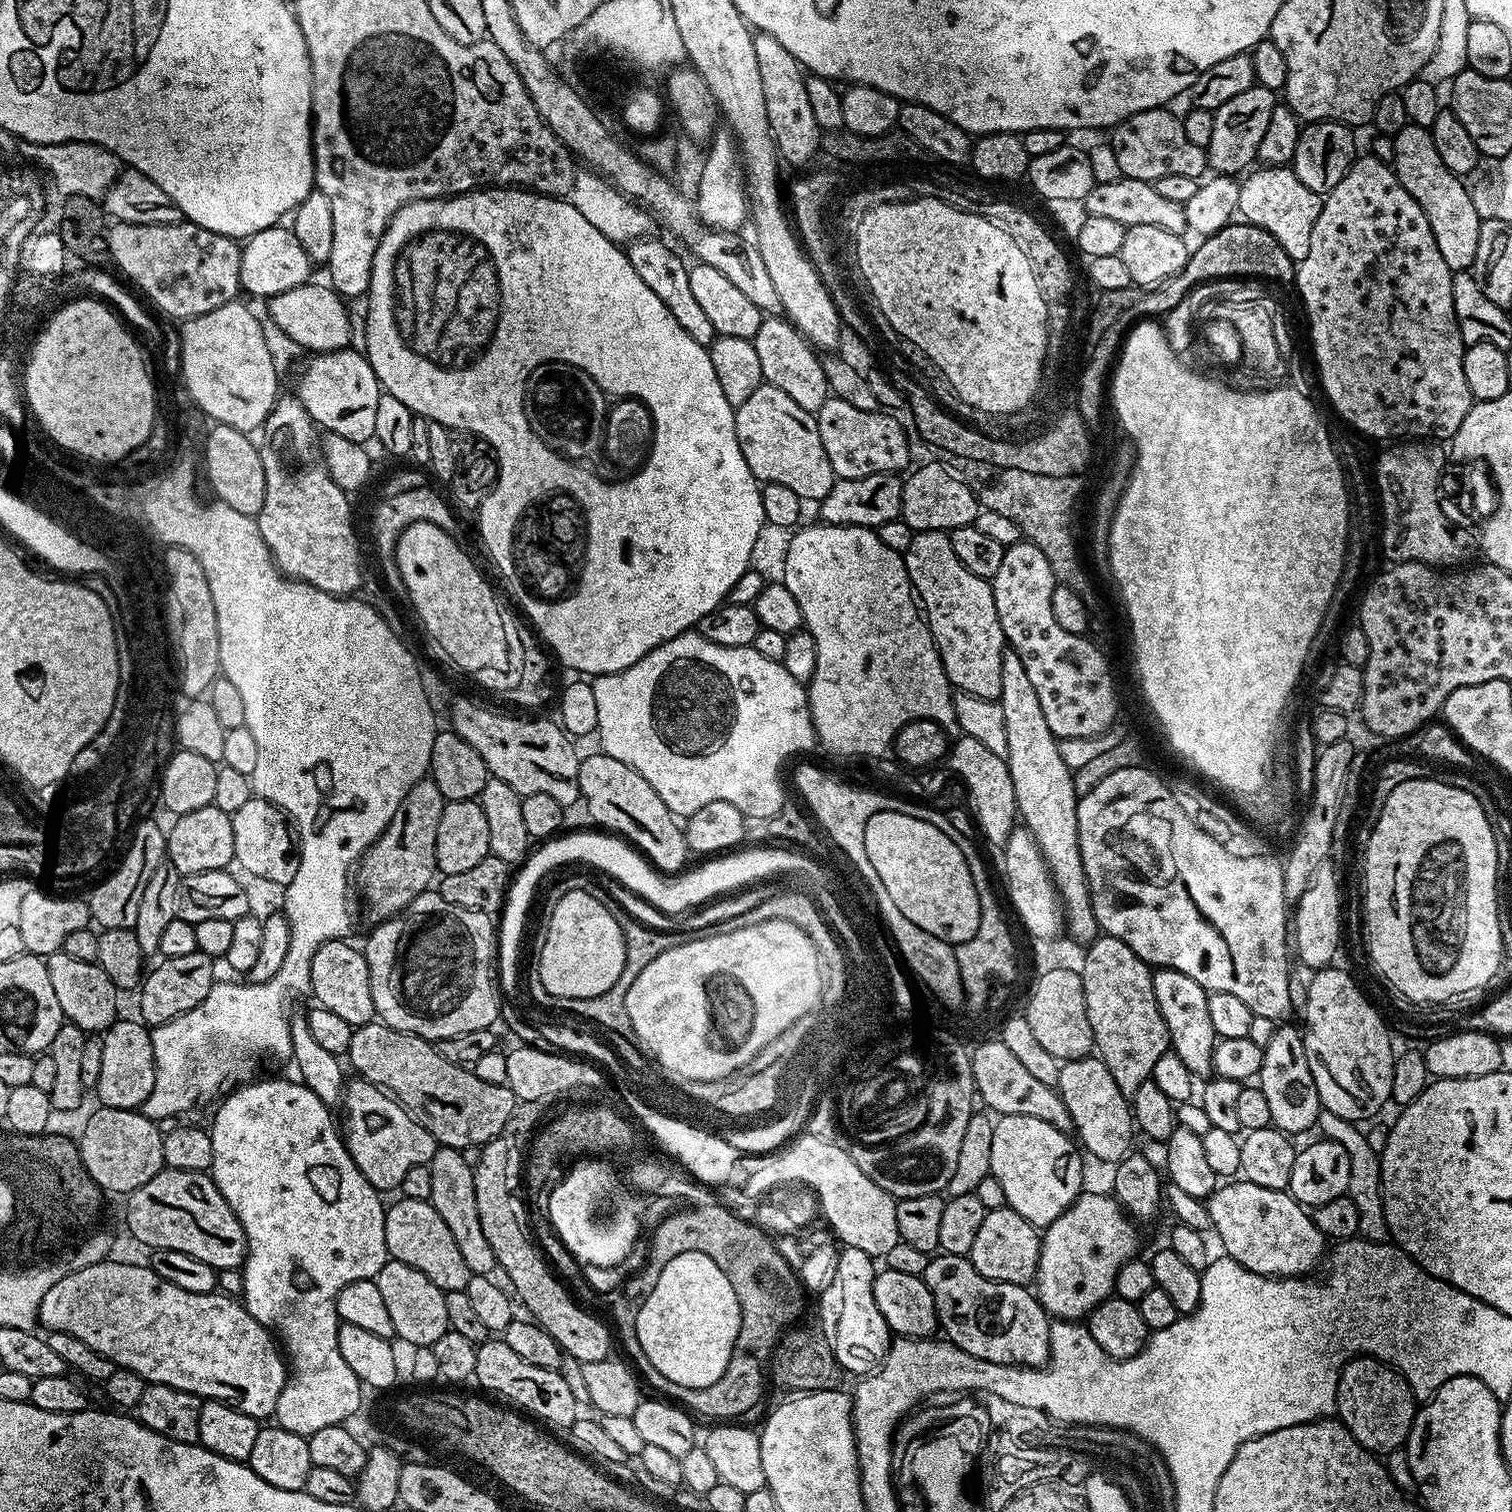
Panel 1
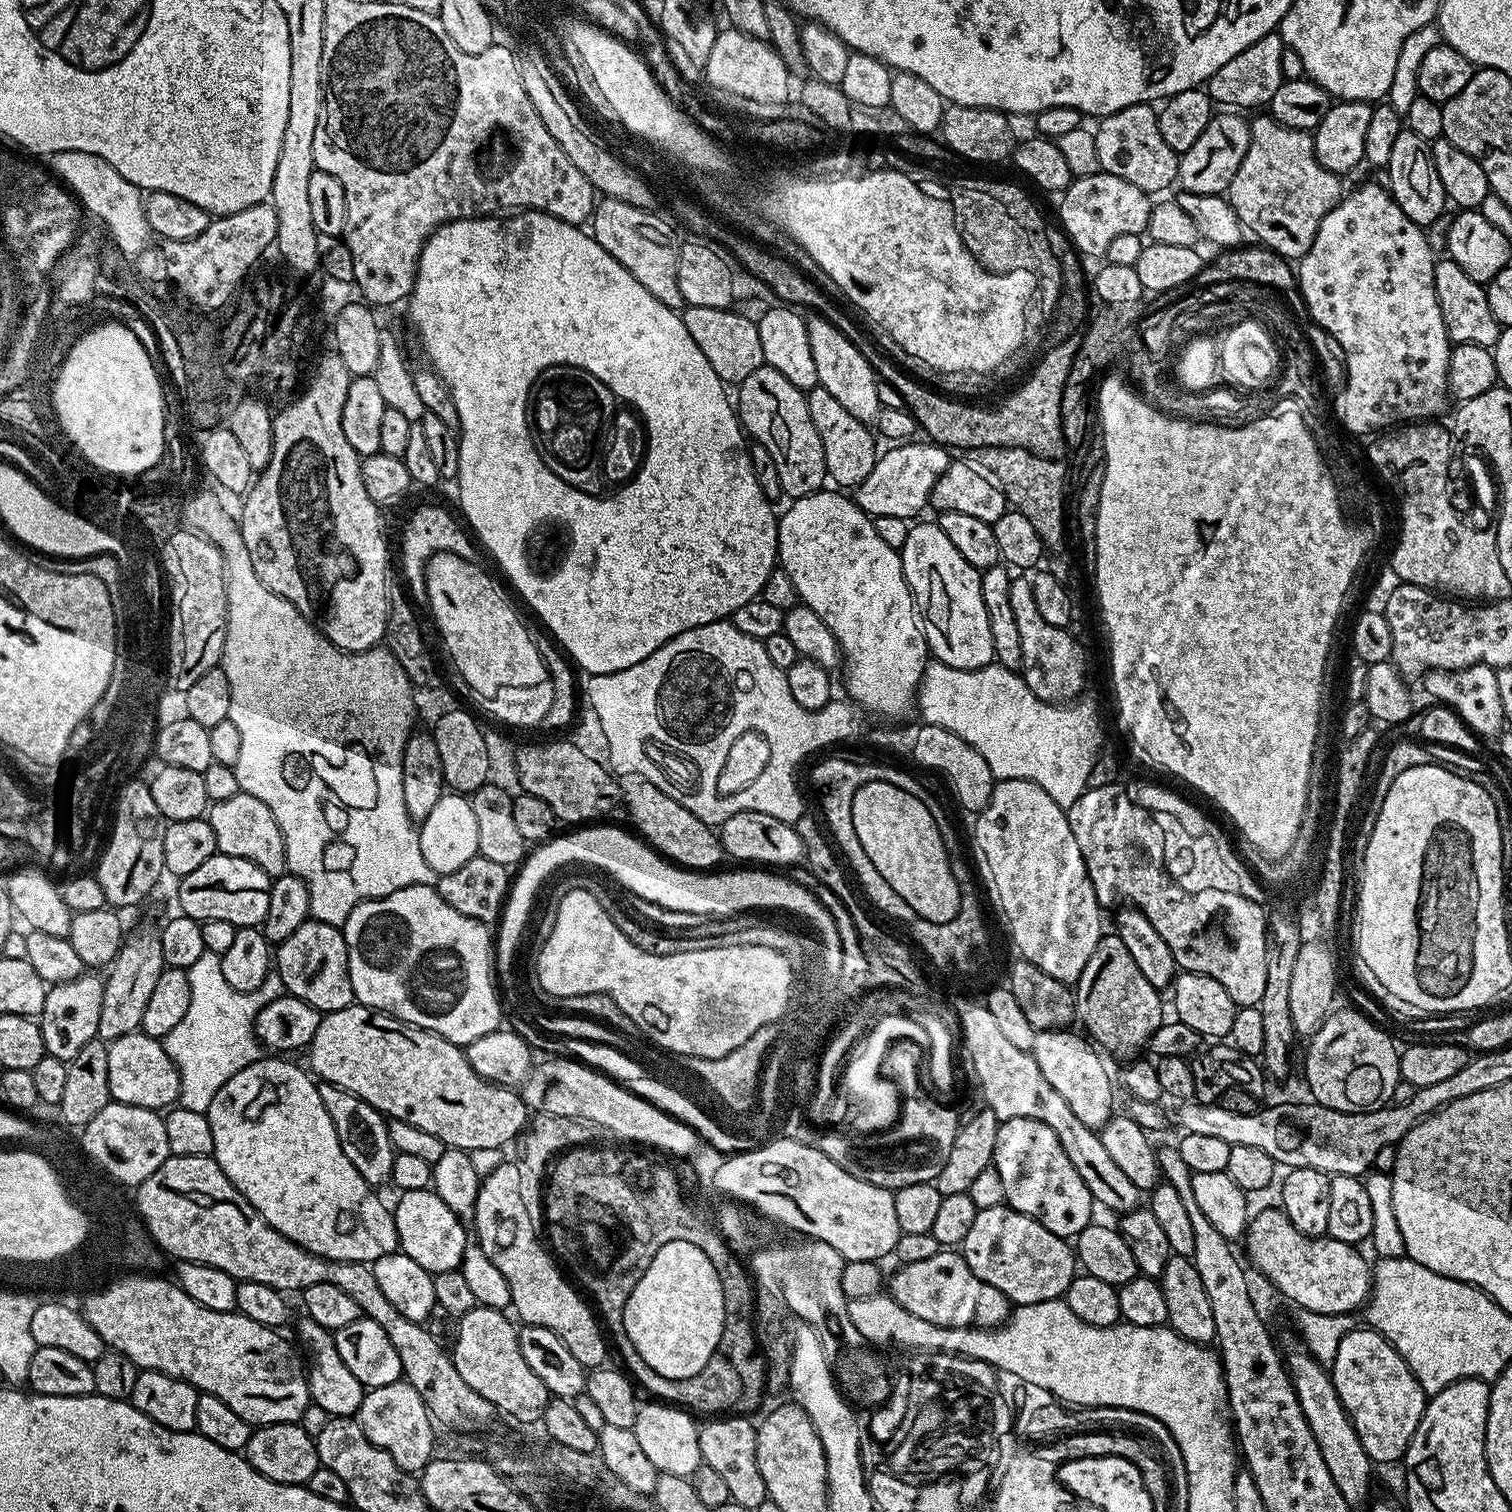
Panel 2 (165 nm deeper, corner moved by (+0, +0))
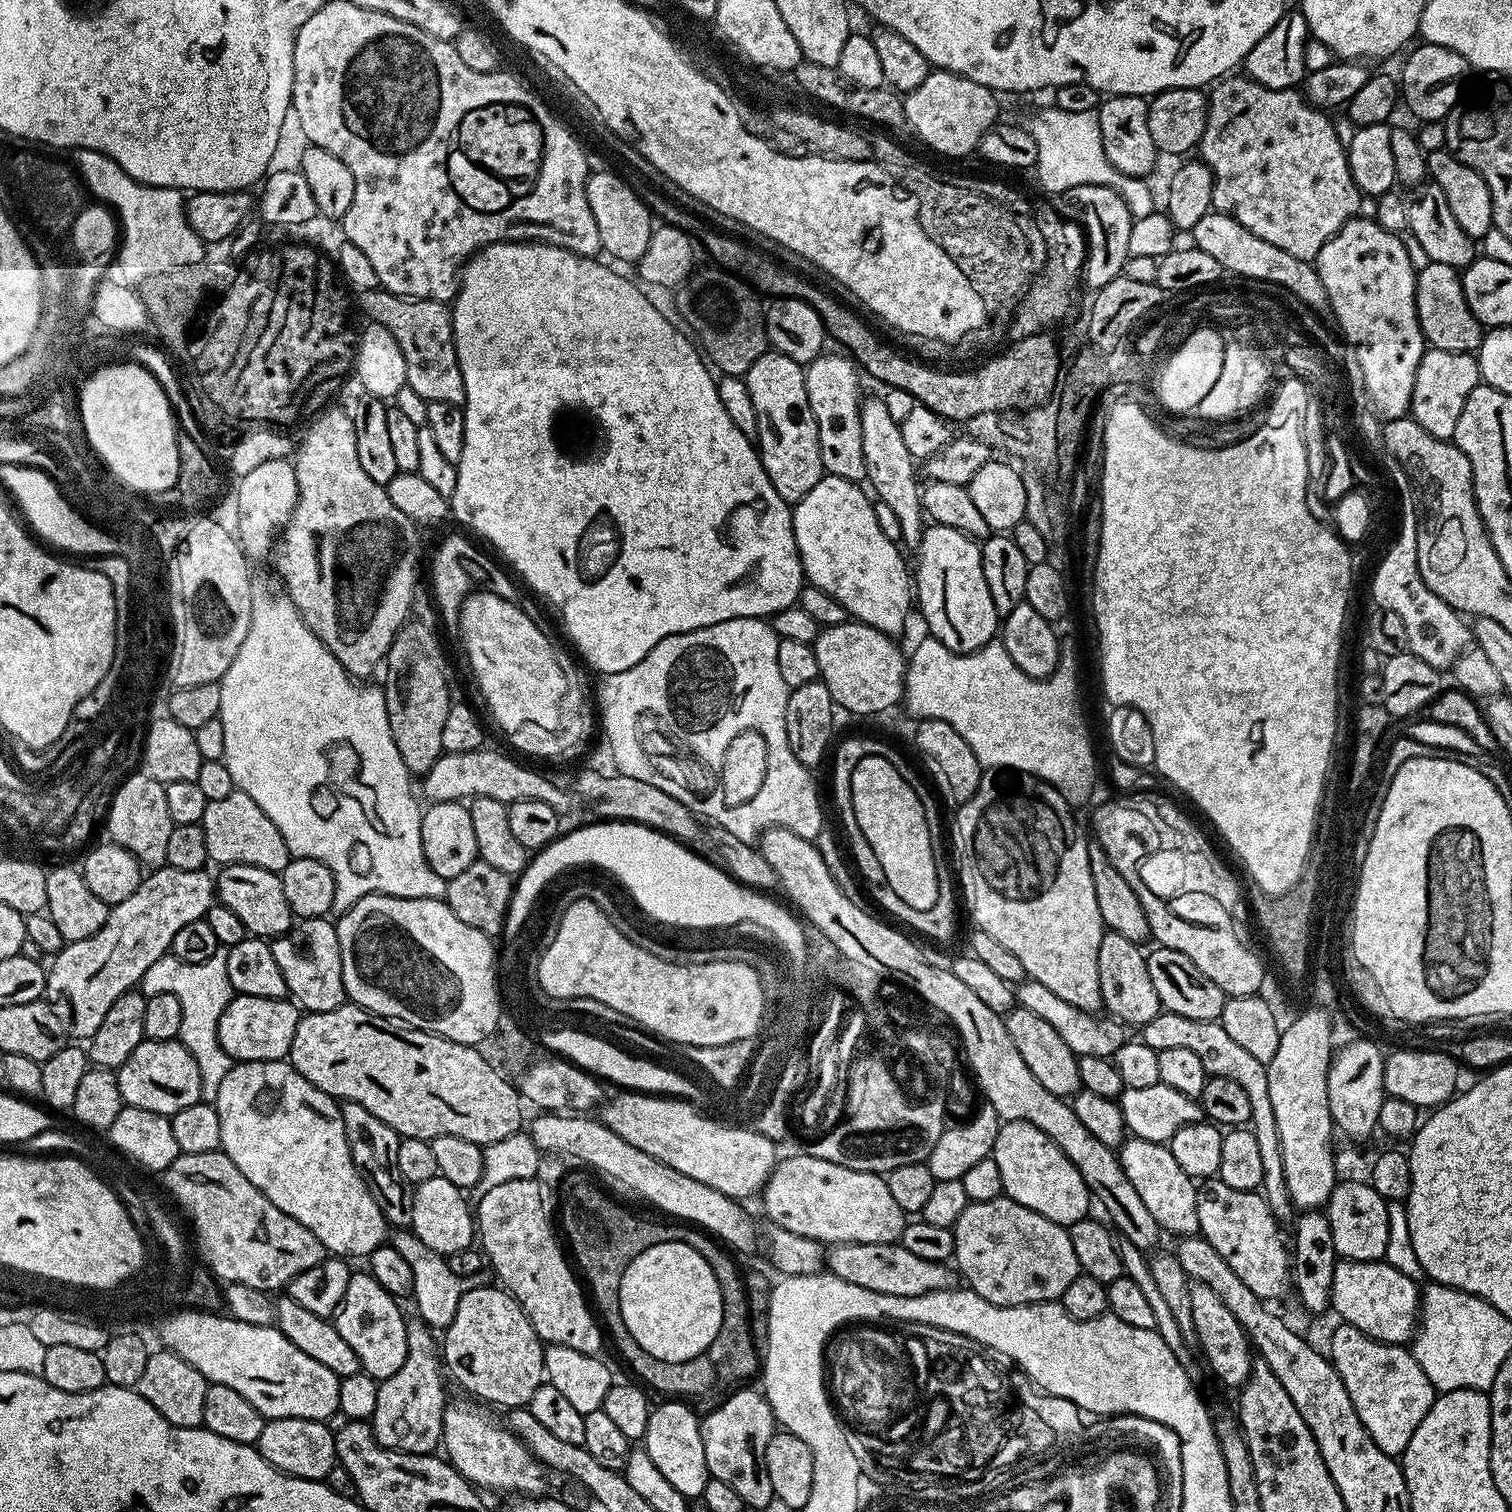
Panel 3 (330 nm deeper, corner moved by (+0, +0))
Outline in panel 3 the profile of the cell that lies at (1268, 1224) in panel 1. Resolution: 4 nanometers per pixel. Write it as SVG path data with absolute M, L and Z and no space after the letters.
M1340 1258L1334 1270L1330 1308L1341 1316L1343 1323L1362 1330L1362 1334L1383 1344L1404 1346L1413 1339L1418 1327L1421 1295L1417 1281L1406 1278L1406 1274L1394 1270L1394 1266L1383 1260L1358 1262Z

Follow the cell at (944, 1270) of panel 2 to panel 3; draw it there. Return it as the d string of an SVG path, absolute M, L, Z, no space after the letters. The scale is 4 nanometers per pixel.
M899 1242L894 1244L834 1244L826 1252L826 1268L831 1275L850 1282L850 1286L862 1286L878 1294L917 1296L953 1287L953 1269L947 1263L926 1262L910 1254Z

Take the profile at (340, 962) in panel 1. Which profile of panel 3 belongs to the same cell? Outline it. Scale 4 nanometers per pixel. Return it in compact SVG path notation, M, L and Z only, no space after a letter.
M331 919L300 920L283 936L275 937L271 945L274 962L278 962L278 970L282 970L282 978L286 978L288 996L305 1013L334 1010L345 1003L342 954L338 946L336 925Z

